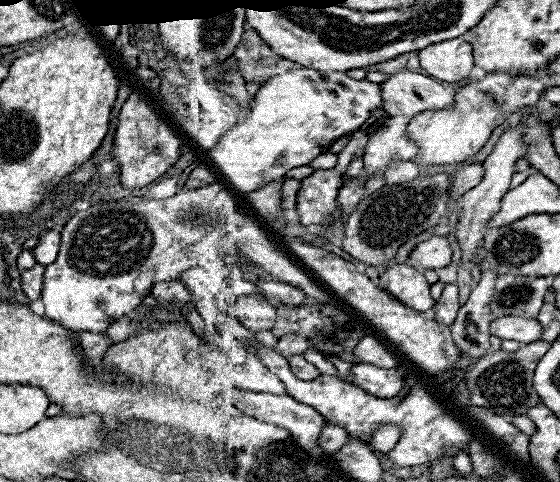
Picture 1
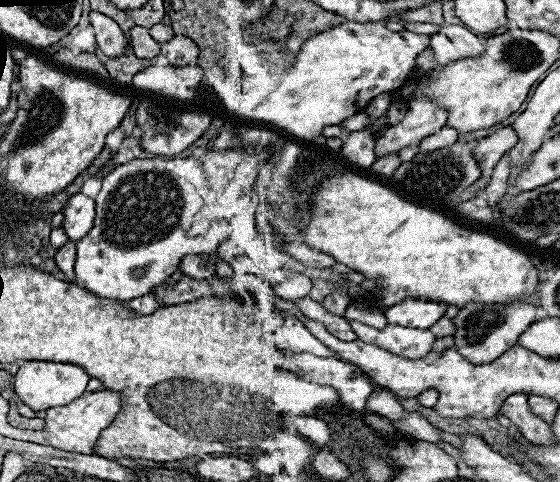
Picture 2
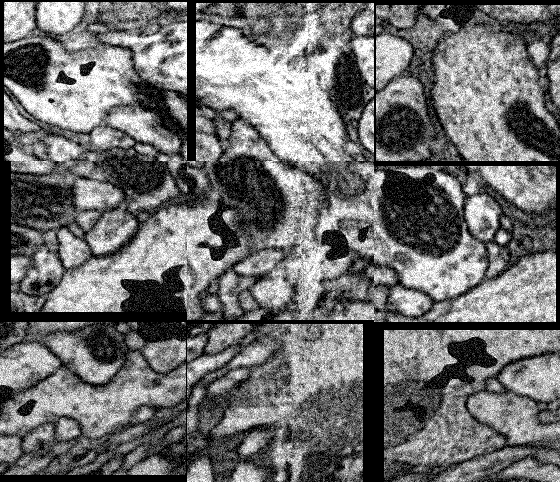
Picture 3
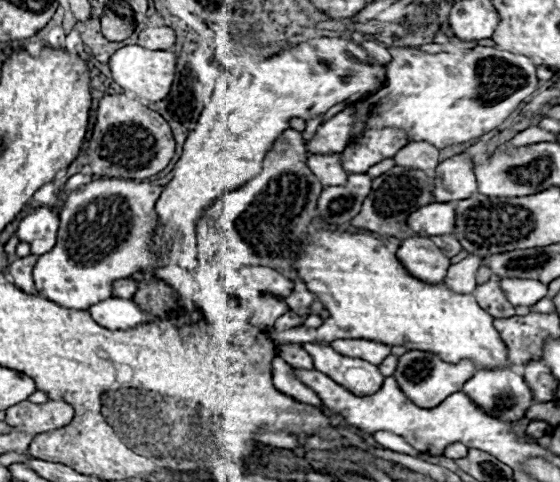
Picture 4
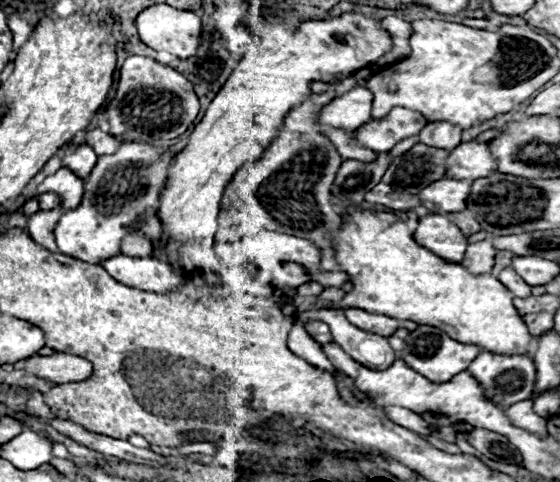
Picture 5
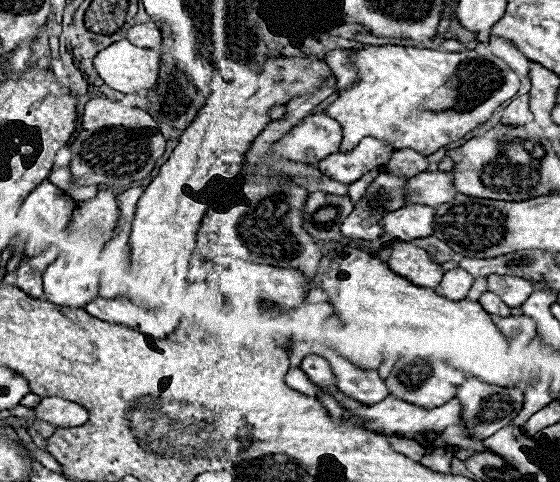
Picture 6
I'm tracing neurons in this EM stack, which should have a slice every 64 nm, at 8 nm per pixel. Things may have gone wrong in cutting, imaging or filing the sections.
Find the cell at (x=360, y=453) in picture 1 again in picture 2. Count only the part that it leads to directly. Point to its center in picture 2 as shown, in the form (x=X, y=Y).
(x=413, y=425)

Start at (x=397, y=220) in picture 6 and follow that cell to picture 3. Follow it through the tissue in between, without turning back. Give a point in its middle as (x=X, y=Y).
(x=88, y=195)

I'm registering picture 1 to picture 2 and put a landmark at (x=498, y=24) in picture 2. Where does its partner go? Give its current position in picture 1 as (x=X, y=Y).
(x=466, y=71)

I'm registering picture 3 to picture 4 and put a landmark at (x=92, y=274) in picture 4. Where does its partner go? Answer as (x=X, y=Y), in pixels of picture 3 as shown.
(x=429, y=262)

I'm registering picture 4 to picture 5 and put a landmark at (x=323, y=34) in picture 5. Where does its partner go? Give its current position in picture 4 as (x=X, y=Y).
(x=293, y=66)

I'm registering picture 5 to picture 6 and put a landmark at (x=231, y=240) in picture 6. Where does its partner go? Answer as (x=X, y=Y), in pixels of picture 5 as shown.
(x=257, y=206)

